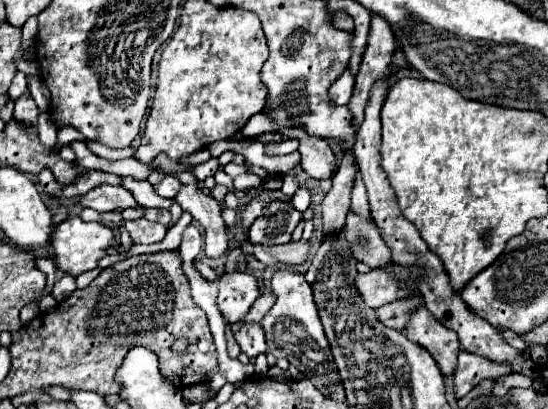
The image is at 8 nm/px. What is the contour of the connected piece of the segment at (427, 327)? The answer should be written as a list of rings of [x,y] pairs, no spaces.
[[[424,303],[416,309],[412,319],[408,321],[406,335],[410,341],[420,343],[424,349],[430,351],[430,355],[436,359],[444,377],[454,375],[456,355],[460,351],[458,337],[454,331],[450,331],[442,323],[438,323],[430,315],[430,311],[424,307]]]

